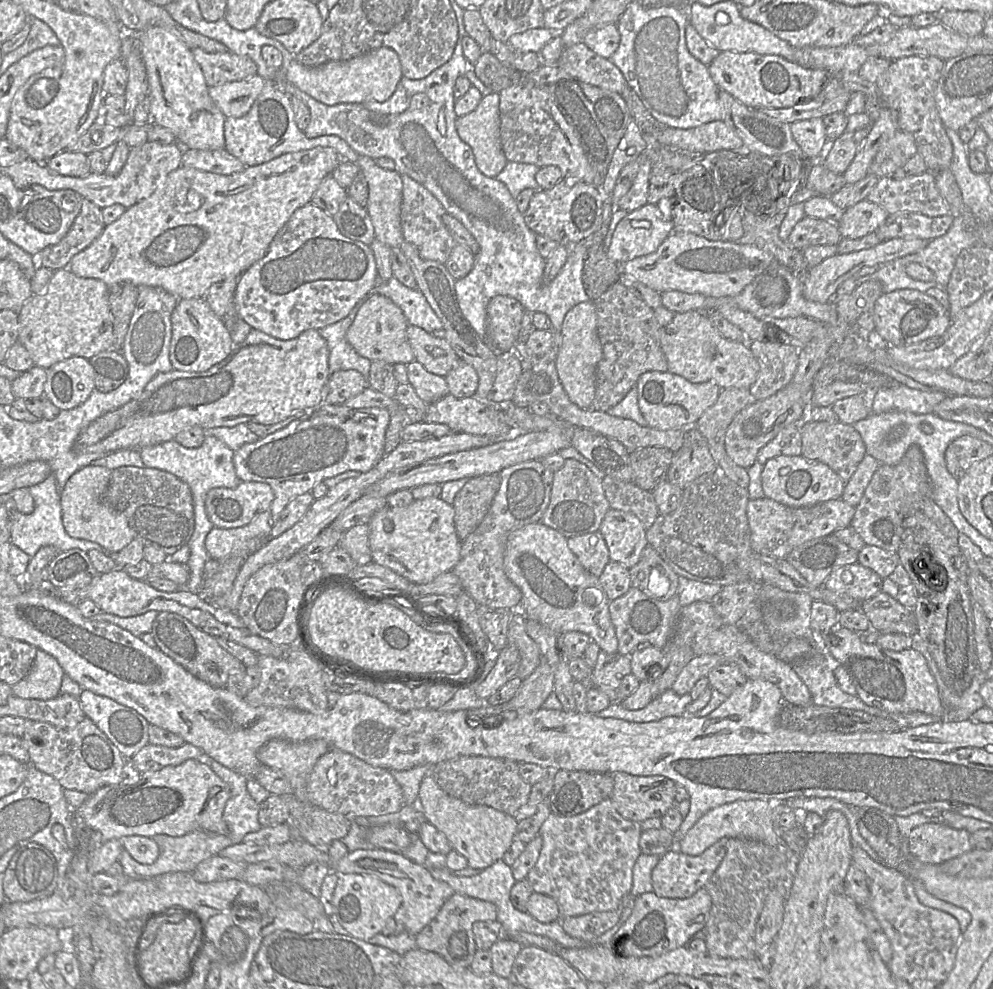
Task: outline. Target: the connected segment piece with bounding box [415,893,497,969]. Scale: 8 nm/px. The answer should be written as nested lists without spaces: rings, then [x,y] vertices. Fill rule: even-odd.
[[[455,893],[443,904],[434,919],[415,936],[416,948],[439,954],[455,968],[469,968],[478,950],[473,924],[479,921],[495,921],[496,918],[497,908],[493,903]]]

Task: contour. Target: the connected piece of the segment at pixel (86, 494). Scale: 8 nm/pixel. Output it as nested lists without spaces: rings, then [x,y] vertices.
[[[94,464],[79,469],[62,488],[60,503],[63,526],[71,537],[95,542],[115,555],[134,539],[134,532],[126,518],[102,500],[111,473],[107,467]]]

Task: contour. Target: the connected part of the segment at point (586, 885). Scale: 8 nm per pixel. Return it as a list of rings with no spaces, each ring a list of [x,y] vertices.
[[[610,799],[575,816],[565,817],[551,814],[540,828],[538,835],[543,840],[542,848],[537,862],[530,869],[526,879],[534,892],[551,896],[557,901],[560,919],[614,910],[623,898],[631,893],[633,867],[642,853],[639,845],[642,832],[640,824],[623,818]]]

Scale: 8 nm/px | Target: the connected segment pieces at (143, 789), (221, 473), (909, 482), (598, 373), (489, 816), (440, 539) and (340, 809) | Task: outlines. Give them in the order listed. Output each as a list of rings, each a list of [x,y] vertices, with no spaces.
[[[189,759],[179,765],[141,773],[136,784],[104,786],[88,795],[78,808],[72,809],[79,847],[85,849],[85,834],[93,837],[95,847],[132,835],[178,837],[193,831],[226,835],[228,826],[222,815],[230,794],[228,784],[213,772],[210,765],[198,760]]]
[[[206,432],[202,445],[198,448],[187,448],[179,444],[175,439],[165,441],[153,446],[140,449],[141,458],[148,468],[160,469],[174,474],[191,489],[194,505],[194,531],[187,544],[190,549],[190,557],[186,565],[190,576],[185,588],[200,594],[200,586],[203,582],[203,569],[205,562],[210,558],[206,548],[205,539],[214,525],[209,520],[205,508],[205,500],[208,492],[214,488],[235,488],[241,480],[236,474],[234,466],[234,451],[223,441]]]
[[[911,445],[896,465],[880,465],[874,473],[864,494],[855,507],[850,523],[867,546],[876,546],[896,553],[901,544],[902,522],[914,515],[920,500],[933,500],[933,489],[927,473],[923,452],[918,445]]]
[[[616,282],[600,297],[593,300],[593,304],[597,316],[597,331],[602,346],[602,358],[595,371],[595,397],[592,409],[606,412],[625,397],[642,374],[649,371],[666,372],[668,364],[661,348],[663,327],[657,322],[654,309],[645,301],[638,298],[621,283]]]
[[[426,775],[419,786],[418,807],[427,822],[449,841],[452,850],[464,856],[468,866],[484,869],[502,859],[515,838],[518,821],[503,812],[485,805],[470,805],[441,790],[431,775]]]
[[[440,497],[414,499],[406,507],[390,507],[377,511],[367,523],[369,526],[369,546],[375,563],[388,567],[415,584],[426,584],[438,575],[450,571],[460,559],[462,542],[457,536],[454,524],[453,505]]]
[[[331,749],[317,760],[308,777],[307,792],[311,805],[350,818],[393,814],[400,811],[403,806],[402,789],[388,770],[371,766],[349,753],[337,749]]]

